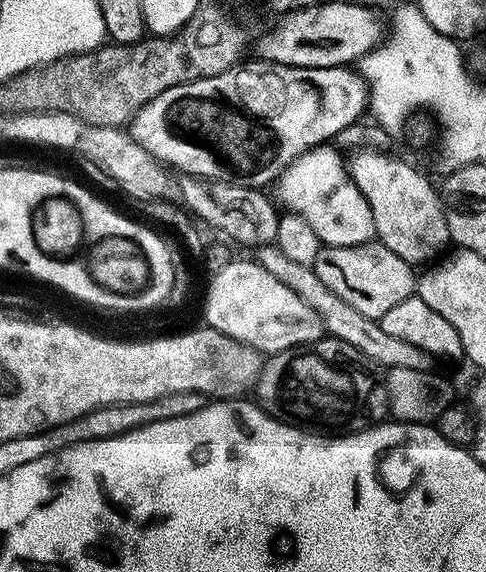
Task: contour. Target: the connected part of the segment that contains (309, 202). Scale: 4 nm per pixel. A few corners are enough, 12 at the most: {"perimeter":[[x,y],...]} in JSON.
{"perimeter":[[318,144],[275,181],[275,199],[321,245],[369,243],[370,206],[345,159]]}

